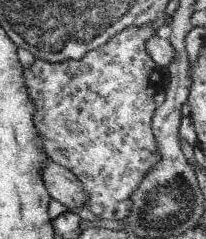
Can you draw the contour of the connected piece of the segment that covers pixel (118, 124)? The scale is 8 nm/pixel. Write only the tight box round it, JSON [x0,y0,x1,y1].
[23,24,163,221]

